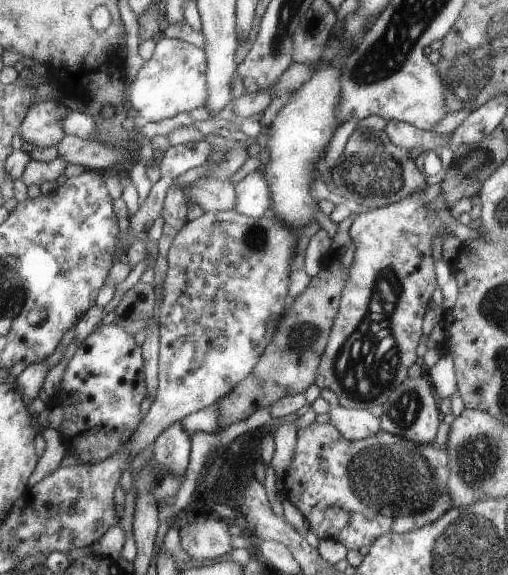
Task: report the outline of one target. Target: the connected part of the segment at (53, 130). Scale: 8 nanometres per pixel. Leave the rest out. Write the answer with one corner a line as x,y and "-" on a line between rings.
55,100
35,102
25,114
18,131
25,146
42,148
56,145
65,135
59,119
68,111
69,109

